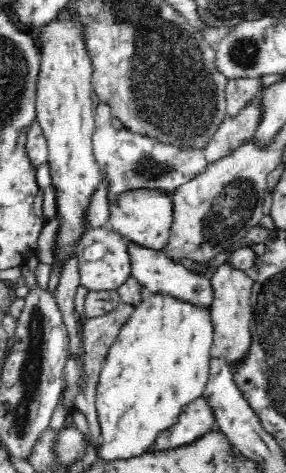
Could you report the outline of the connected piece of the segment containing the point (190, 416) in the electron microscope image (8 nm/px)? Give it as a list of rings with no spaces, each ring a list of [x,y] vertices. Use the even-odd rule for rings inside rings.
[[[205,399],[185,405],[169,428],[163,429],[148,447],[147,452],[158,454],[174,449],[186,448],[205,437],[214,427],[215,417]]]

